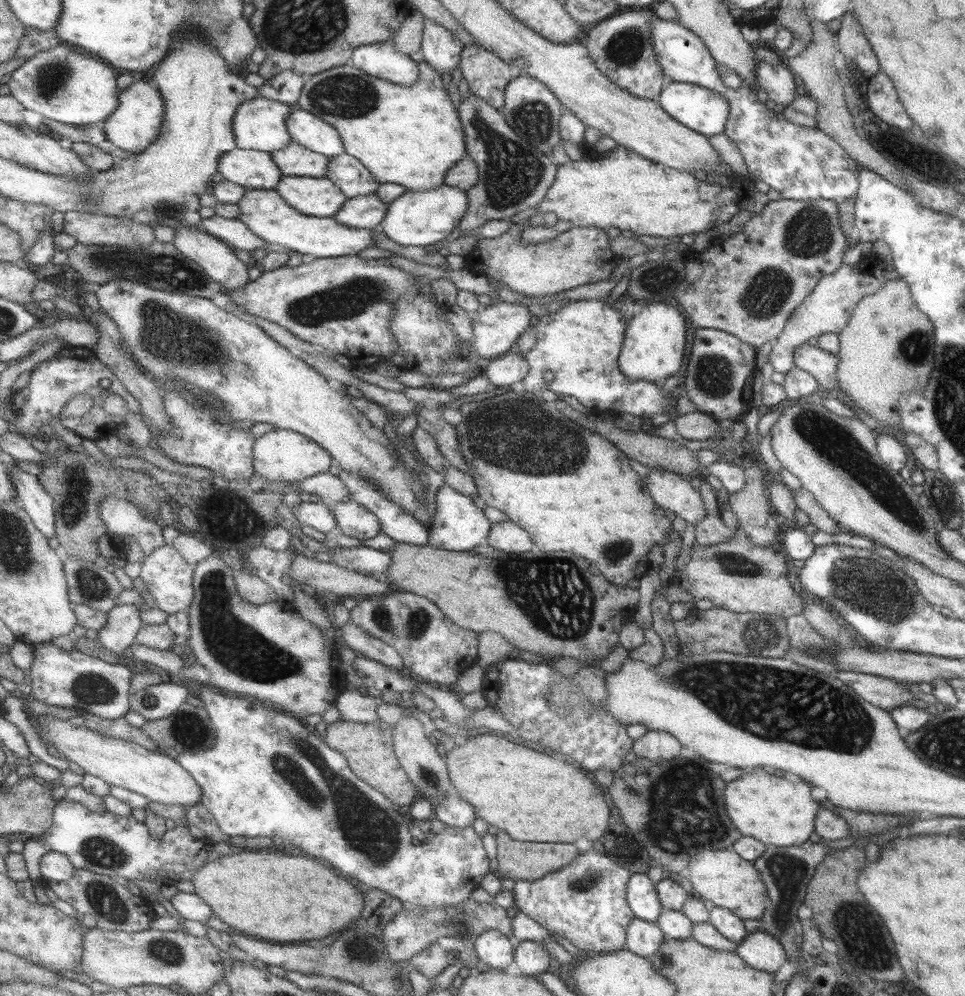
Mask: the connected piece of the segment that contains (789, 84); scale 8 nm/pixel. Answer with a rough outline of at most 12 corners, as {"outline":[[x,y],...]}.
{"outline":[[760,61],[758,88],[777,105],[791,106],[796,93],[793,72]]}

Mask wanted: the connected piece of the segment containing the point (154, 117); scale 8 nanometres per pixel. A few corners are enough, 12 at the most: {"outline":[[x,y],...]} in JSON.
{"outline":[[153,82],[121,94],[108,139],[141,153],[161,138],[165,98]]}

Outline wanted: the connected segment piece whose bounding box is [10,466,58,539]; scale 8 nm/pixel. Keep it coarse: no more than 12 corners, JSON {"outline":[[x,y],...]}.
{"outline":[[16,466],[19,502],[50,539],[58,537],[56,500],[40,475]]}

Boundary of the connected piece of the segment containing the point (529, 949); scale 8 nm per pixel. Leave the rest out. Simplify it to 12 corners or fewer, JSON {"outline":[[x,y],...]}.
{"outline":[[540,942],[517,948],[517,964],[535,977],[552,969],[552,955]]}

